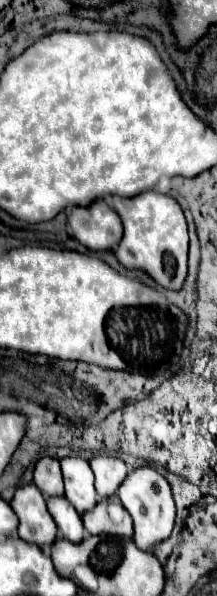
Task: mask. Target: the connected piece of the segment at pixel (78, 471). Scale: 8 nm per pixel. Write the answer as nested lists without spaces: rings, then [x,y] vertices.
[[[62,458],[62,474],[68,502],[82,516],[98,504],[98,496],[94,490],[94,474],[90,464],[82,458]]]

